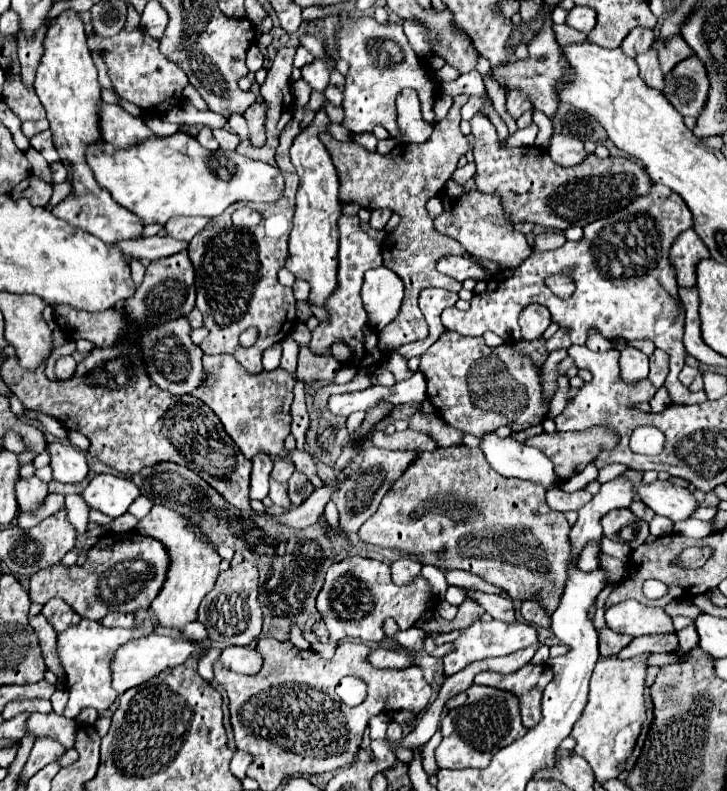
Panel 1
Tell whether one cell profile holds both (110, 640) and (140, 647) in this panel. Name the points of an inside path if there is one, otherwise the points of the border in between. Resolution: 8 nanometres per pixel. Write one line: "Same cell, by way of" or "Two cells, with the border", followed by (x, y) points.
Two cells, with the border (119, 696), (118, 692), (113, 688), (112, 674), (109, 668), (109, 662), (112, 661), (115, 650), (119, 646), (124, 645), (125, 642), (154, 633)

